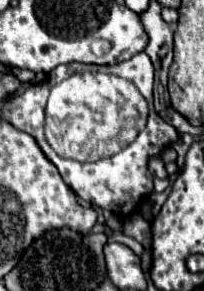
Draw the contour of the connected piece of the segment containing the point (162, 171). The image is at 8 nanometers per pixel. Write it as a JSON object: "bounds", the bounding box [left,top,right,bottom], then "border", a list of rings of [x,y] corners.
{"bounds":[148,157,168,179],"border":[[[150,157],[150,161],[148,161],[148,167],[150,167],[150,173],[152,173],[154,177],[160,179],[166,179],[166,177],[168,177],[168,173],[166,173],[166,167],[164,167],[164,161],[162,161],[160,157]]]}

